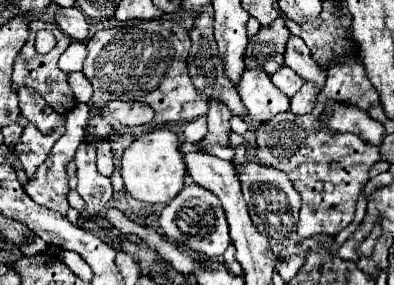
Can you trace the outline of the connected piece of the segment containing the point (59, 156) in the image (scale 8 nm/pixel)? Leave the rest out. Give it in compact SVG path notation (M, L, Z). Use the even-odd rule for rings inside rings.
M78 103L66 115L66 133L56 141L56 145L52 147L48 159L42 163L42 167L36 171L36 175L32 175L32 179L24 185L24 191L28 193L28 197L32 197L38 205L44 205L46 209L52 209L52 211L60 211L62 215L66 215L66 211L70 209L70 205L66 201L66 193L70 191L70 187L68 187L64 167L66 167L66 163L70 163L74 159L74 153L76 153L78 145L84 141L84 127L86 127L88 111L90 111L90 107L86 103Z

